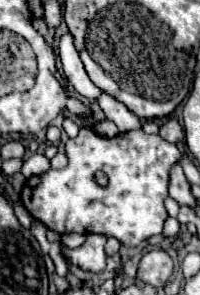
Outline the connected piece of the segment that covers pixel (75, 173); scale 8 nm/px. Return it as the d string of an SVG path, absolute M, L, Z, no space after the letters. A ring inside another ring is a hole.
M87 125L80 127L75 139L67 141L67 157L69 165L65 169L49 169L43 175L29 177L21 189L21 203L25 199L25 209L31 217L39 219L47 229L65 235L65 233L101 233L105 237L115 237L123 247L137 247L147 241L151 235L159 235L163 231L163 221L167 219L163 199L167 197L169 185L169 169L173 163L181 159L179 149L161 139L159 135L147 135L145 131L129 131L119 133L113 139L95 135ZM103 171L107 175L107 185L101 187L95 181L95 173Z

